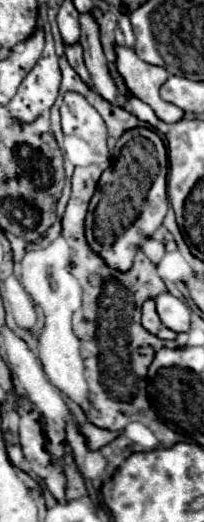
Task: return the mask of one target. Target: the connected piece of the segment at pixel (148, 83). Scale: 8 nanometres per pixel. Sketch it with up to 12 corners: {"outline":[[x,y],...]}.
{"outline":[[116,45],[116,71],[128,91],[156,117],[176,123],[184,111],[166,103],[158,89],[162,67]]}

